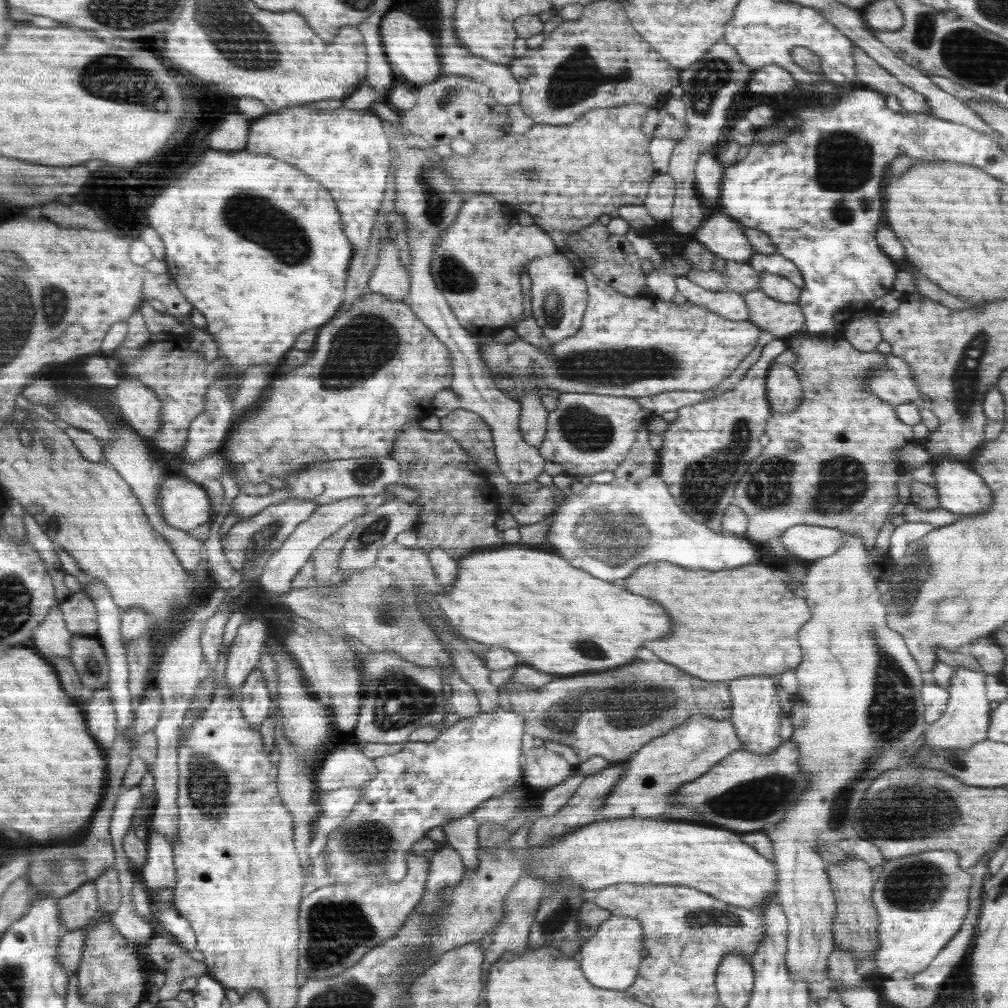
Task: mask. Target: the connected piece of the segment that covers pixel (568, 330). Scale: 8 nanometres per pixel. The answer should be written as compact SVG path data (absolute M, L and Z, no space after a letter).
M558 251L530 262L528 274L532 281L529 292L533 311L530 318L536 320L544 336L551 343L575 335L584 321L589 300L588 283L582 278L580 271L570 264L570 260L562 256L561 251Z

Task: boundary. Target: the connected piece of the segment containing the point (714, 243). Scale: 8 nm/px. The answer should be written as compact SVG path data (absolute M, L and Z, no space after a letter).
M707 215L692 238L696 238L706 250L726 261L747 263L754 255L744 227L728 215Z

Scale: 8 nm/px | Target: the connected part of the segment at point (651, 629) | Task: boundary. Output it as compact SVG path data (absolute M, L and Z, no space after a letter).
M522 546L490 547L457 559L457 577L452 586L446 588L446 594L438 596L437 604L460 637L487 647L503 646L518 654L523 664L542 673L569 676L628 664L636 660L636 650L642 648L646 640L658 640L670 632L670 616L658 602L630 594L624 586L602 582L570 566L562 555L526 550Z

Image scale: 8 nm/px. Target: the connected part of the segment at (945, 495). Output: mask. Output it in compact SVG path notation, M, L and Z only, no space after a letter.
M933 458L932 476L936 481L939 507L962 517L988 510L992 502L990 488L978 474L954 458Z

